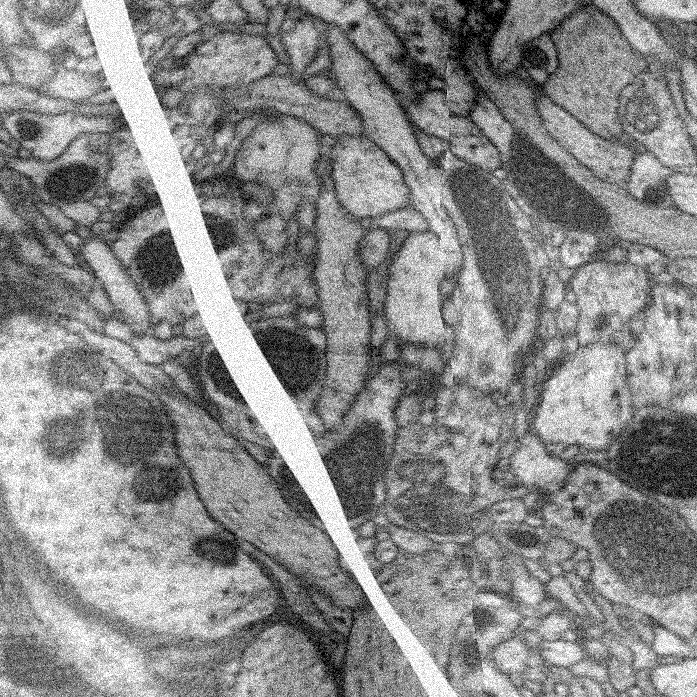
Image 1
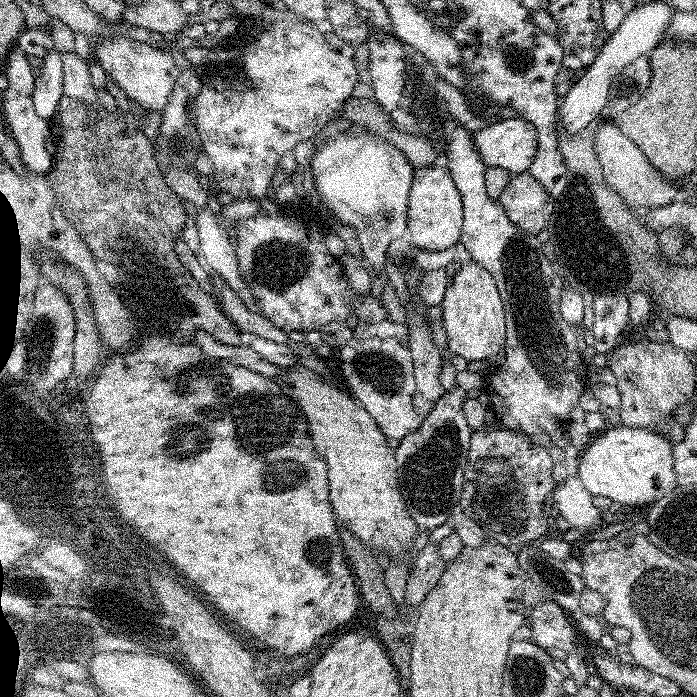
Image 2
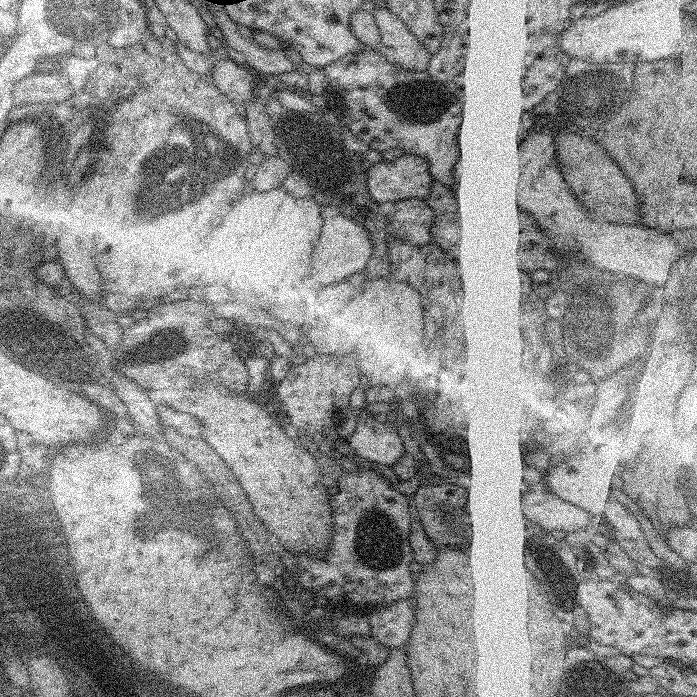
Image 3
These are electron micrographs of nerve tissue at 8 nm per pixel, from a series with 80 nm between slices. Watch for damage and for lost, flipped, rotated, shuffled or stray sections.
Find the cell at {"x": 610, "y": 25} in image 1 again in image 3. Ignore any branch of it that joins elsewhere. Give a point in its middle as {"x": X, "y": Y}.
{"x": 653, "y": 134}

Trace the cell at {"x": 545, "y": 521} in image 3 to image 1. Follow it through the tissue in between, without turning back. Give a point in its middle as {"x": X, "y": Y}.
{"x": 536, "y": 469}

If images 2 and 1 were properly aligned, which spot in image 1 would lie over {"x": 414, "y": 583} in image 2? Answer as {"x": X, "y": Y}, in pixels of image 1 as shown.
{"x": 338, "y": 590}

